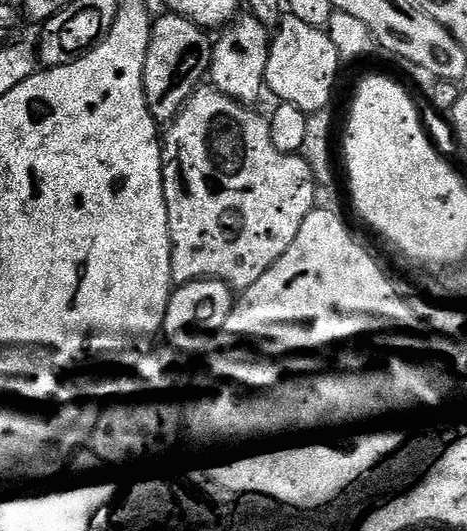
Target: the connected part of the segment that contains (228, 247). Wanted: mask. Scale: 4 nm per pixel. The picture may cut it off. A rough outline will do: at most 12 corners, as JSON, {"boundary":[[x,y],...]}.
{"boundary":[[200,86],[166,125],[171,271],[250,281],[317,181]]}

